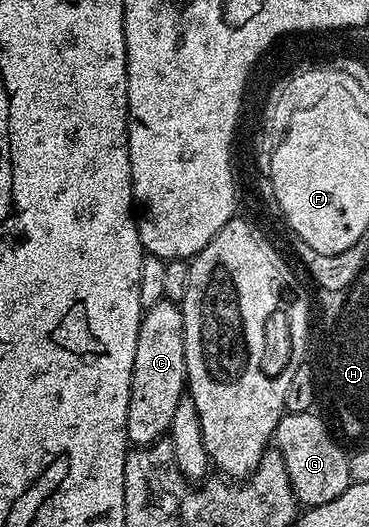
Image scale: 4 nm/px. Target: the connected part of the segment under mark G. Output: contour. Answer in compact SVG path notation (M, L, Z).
M318 411L283 412L272 441L284 459L284 467L288 471L288 479L292 483L294 498L298 500L299 506L332 503L332 499L344 495L344 491L352 483L347 450L338 446L337 439L330 434L325 419Z

